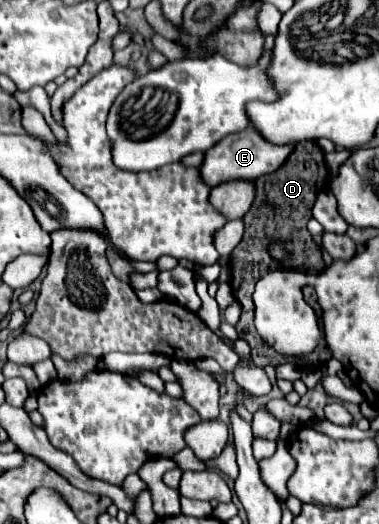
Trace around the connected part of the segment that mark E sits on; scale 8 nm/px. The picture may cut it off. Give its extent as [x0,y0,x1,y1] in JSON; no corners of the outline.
[201,126,295,186]

